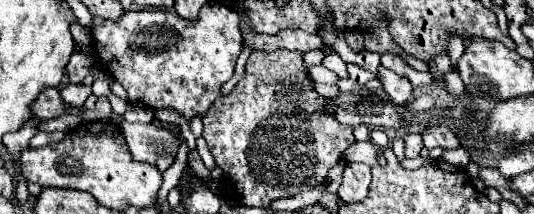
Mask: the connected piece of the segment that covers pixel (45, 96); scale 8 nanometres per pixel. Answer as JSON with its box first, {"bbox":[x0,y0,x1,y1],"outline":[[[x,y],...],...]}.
{"bbox":[33,88,73,120],"outline":[[[49,88],[49,90],[43,90],[39,94],[39,98],[33,102],[33,114],[37,118],[43,118],[43,120],[49,120],[49,118],[57,118],[57,116],[63,116],[63,114],[71,114],[73,110],[65,106],[65,102],[61,100],[59,96],[59,90],[57,88]]]}

